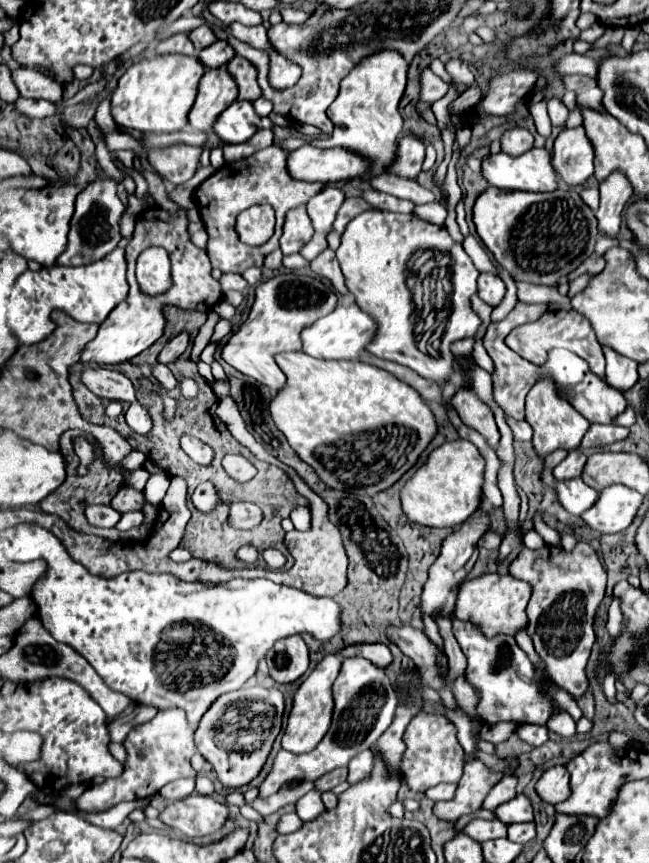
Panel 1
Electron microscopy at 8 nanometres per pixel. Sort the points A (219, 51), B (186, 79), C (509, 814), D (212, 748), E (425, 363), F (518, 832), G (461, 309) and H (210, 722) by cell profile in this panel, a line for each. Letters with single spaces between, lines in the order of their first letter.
A
B
C
D H
E G
F

